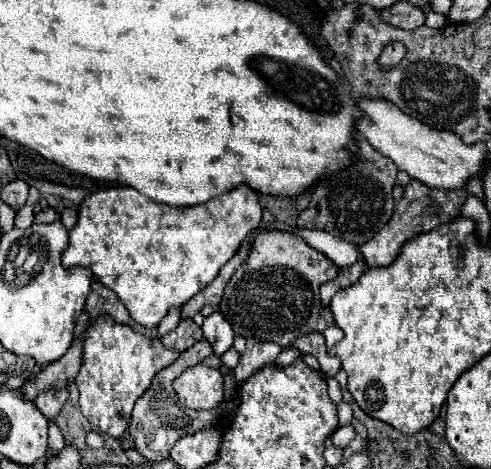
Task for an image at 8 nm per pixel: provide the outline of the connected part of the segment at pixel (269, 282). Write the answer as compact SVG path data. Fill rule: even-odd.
M286 230L260 232L254 238L248 258L232 274L218 308L232 324L236 336L250 342L268 340L290 346L298 336L322 332L334 324L332 312L320 304L320 286L334 280L336 274L338 266L302 238Z

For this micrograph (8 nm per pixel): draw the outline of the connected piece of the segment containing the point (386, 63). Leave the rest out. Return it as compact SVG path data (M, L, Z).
M401 42L388 44L388 46L384 48L382 56L380 56L380 64L382 64L384 68L392 68L392 66L400 64L400 60L404 58L404 54L406 54L406 48L404 48L404 44Z

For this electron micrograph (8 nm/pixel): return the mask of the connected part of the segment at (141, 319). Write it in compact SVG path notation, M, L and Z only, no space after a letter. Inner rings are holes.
M128 186L108 188L94 192L82 200L76 226L70 230L68 248L62 252L62 266L90 268L100 284L116 292L134 322L146 328L154 328L170 308L180 308L216 278L218 270L238 252L248 232L260 226L260 218L262 208L258 204L256 192L250 188L232 188L222 196L188 208L174 208L168 204L152 202Z

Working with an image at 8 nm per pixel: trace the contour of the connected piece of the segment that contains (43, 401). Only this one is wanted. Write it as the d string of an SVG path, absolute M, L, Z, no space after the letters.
M48 390L48 392L42 392L34 404L36 408L48 418L48 420L54 420L58 416L58 412L62 410L64 402L68 398L68 392L66 390Z

